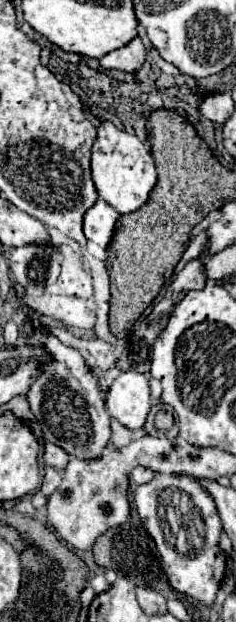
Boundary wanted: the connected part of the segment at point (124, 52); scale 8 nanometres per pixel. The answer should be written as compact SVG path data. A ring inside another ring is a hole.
M134 37L128 45L104 55L100 59L100 65L104 69L120 69L126 73L134 73L142 67L144 59L146 59L146 49L142 45L142 39Z

